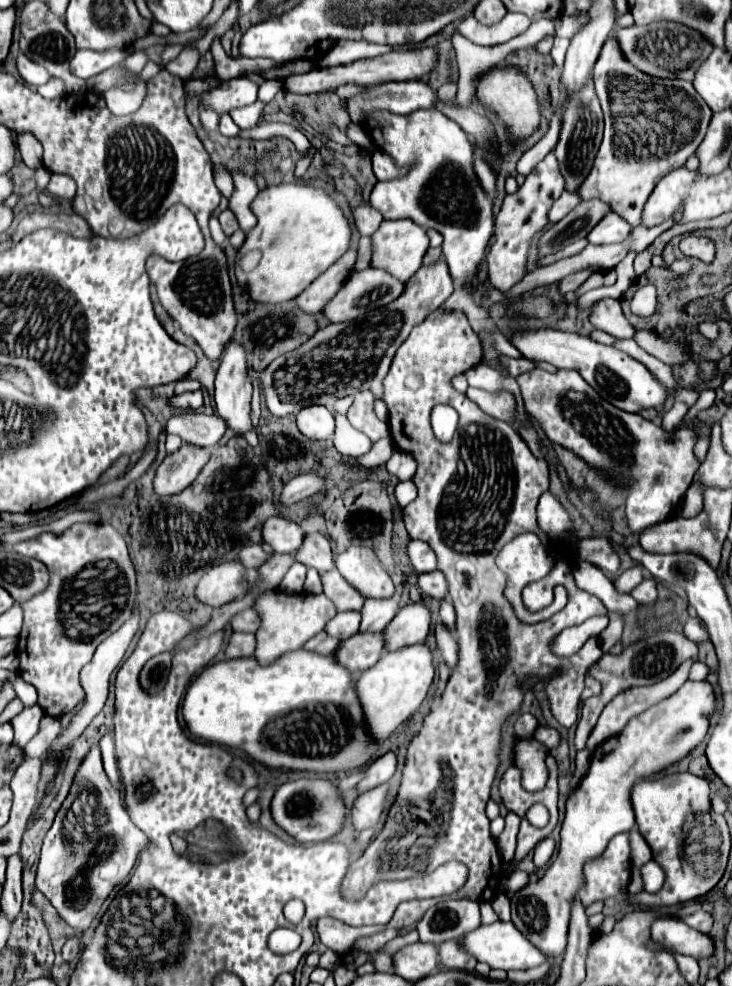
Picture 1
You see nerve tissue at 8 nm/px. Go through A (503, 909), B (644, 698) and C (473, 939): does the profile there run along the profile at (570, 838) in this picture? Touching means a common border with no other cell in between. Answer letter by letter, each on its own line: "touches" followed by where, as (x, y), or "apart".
A: touches (510, 908)
B: touches (640, 714)
C: touches (529, 940)

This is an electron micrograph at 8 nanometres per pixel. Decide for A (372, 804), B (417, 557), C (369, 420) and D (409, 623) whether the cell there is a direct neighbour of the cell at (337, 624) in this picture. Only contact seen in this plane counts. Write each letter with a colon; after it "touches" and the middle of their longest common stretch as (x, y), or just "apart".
A: apart
B: apart
C: apart
D: apart

